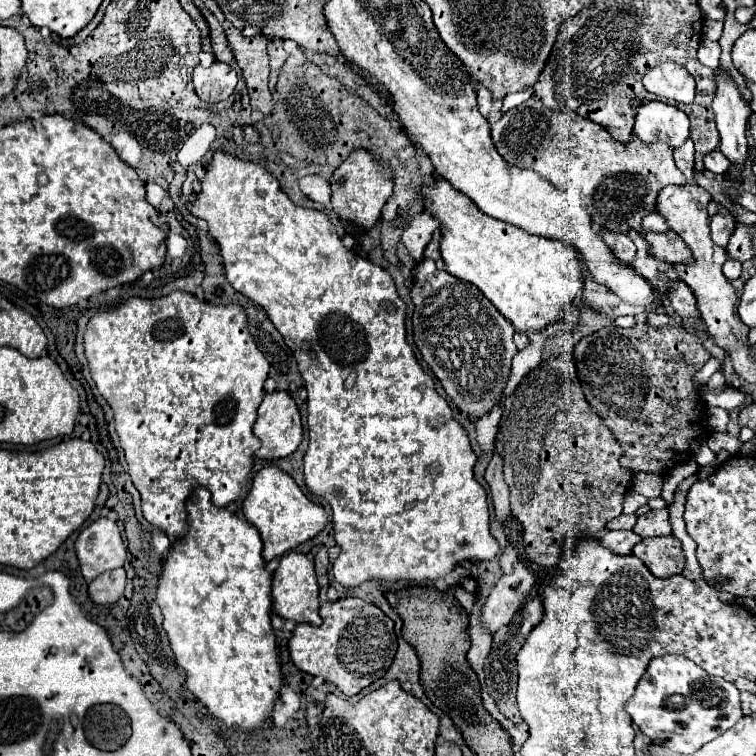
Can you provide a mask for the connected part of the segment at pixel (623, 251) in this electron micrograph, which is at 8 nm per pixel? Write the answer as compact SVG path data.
M603 229L601 231L601 237L613 249L613 253L621 261L625 261L625 263L631 263L633 261L633 257L635 257L635 245L629 239L629 235L625 235L625 233L613 233L609 229Z

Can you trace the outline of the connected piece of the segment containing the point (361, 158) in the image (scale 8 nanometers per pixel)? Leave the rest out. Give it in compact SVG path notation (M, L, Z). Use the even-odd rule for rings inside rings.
M355 149L331 175L331 209L339 219L371 229L381 217L381 209L389 199L391 189L391 171L385 165L379 165L369 151Z

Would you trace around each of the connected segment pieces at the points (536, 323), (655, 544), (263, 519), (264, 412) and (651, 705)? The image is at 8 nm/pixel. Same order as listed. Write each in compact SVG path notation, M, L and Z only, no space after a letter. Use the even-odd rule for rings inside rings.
M435 175L431 185L423 185L421 197L425 211L441 223L441 257L447 265L445 269L479 287L517 331L541 331L549 323L563 319L567 305L577 301L583 285L581 265L575 251L563 241L541 239L485 215L467 195L461 195L439 175Z
M673 535L643 539L633 547L633 555L639 557L647 565L647 569L659 579L673 577L685 567L681 541Z
M267 465L253 477L253 487L243 501L243 513L245 519L251 525L255 525L261 533L265 561L271 561L273 557L281 557L283 553L295 549L299 543L309 541L327 523L327 513L323 505L307 499L293 481L293 477L283 469L279 469L277 465Z
M285 391L265 393L253 431L263 443L255 453L259 459L273 461L291 455L303 439L301 415L295 399Z
M685 655L651 659L633 697L625 703L625 711L653 743L677 753L695 753L743 717L737 687L721 677L711 677Z

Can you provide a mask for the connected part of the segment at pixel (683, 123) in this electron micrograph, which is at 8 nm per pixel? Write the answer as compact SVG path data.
M651 101L639 107L633 135L641 141L665 141L681 147L689 137L689 119L677 105Z

